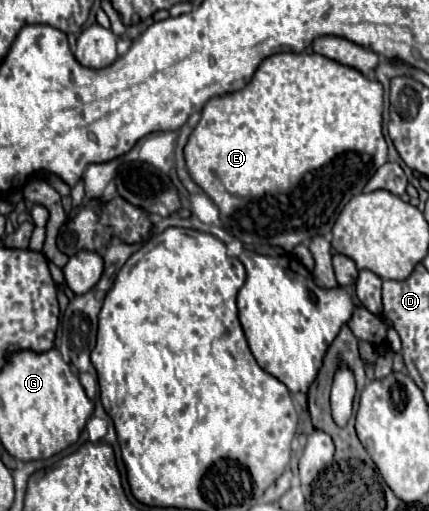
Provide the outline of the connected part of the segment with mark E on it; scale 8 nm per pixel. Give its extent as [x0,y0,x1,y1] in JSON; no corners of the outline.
[183,53,387,251]

